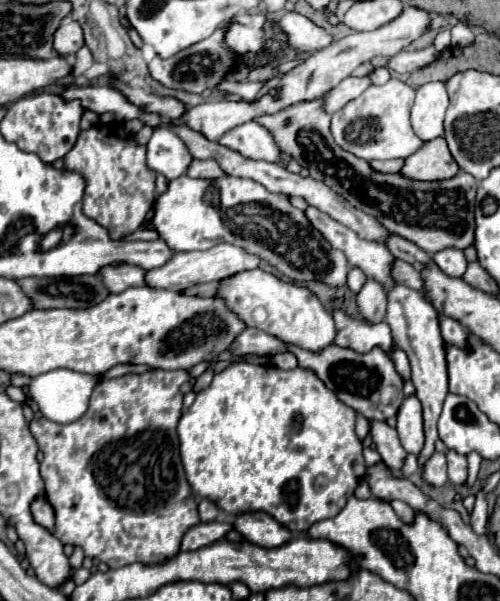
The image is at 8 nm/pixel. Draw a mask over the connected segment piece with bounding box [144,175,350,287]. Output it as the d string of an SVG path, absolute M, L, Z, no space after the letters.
M180 175L168 181L164 193L156 195L152 211L154 215L144 227L154 229L174 253L210 249L216 243L228 241L266 259L294 281L320 279L332 287L346 283L350 267L344 253L328 245L322 233L304 217L304 211L288 203L286 195L268 193L264 185L252 179L224 175L210 181Z

